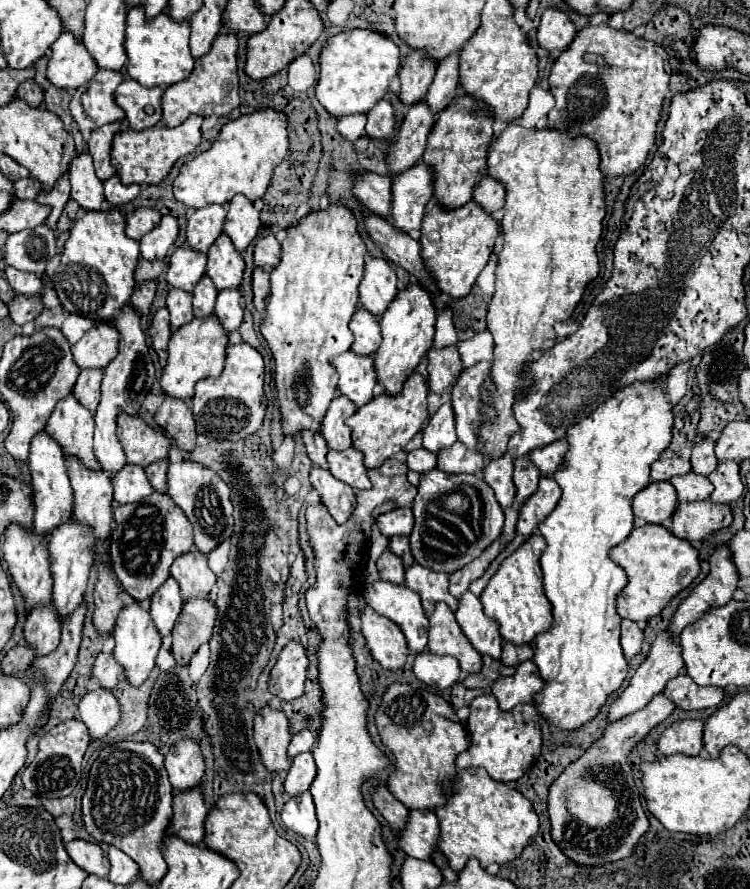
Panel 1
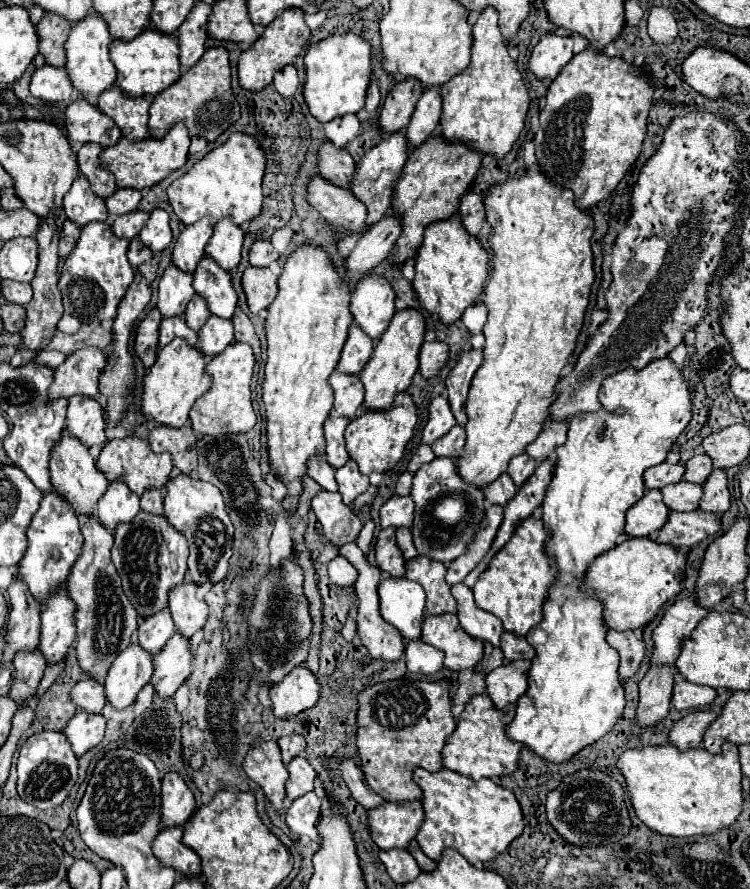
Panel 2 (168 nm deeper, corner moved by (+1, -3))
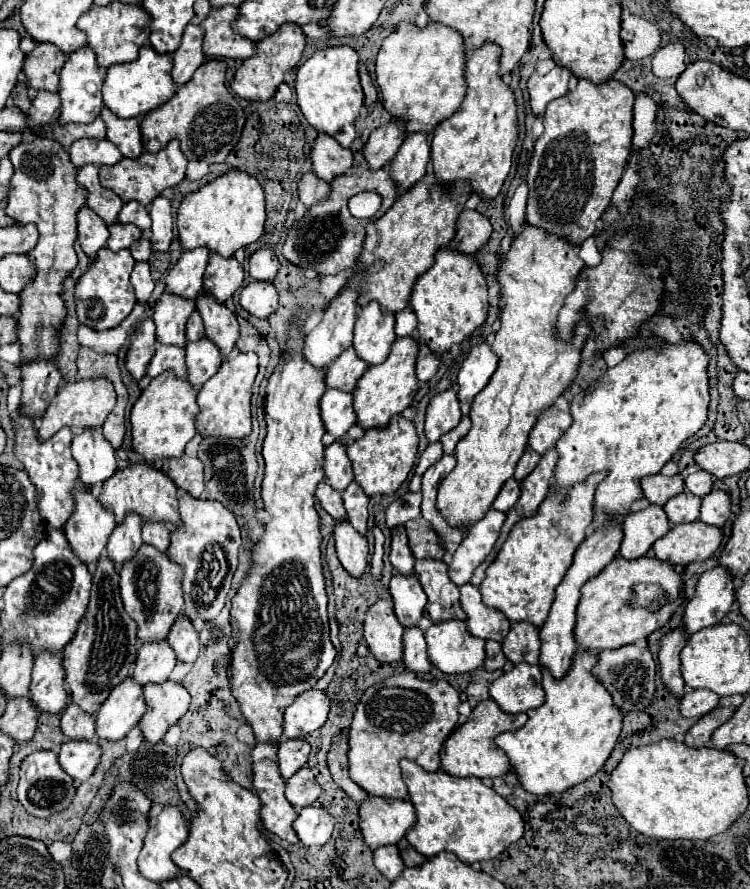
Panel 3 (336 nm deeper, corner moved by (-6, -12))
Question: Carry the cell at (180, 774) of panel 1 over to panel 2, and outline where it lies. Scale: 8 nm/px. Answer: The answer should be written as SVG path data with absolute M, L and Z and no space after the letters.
M168 771L162 779L162 811L164 811L164 827L182 825L194 813L194 795L186 783L186 779L176 773Z

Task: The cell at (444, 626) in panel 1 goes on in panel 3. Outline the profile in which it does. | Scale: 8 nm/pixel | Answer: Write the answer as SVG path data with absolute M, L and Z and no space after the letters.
M463 620L437 622L425 632L427 654L443 674L473 672L483 666L485 640L465 632Z

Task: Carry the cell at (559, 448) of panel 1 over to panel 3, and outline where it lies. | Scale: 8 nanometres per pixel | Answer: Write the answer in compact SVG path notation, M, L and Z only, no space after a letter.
M551 406L539 414L539 422L533 426L529 434L529 446L535 452L545 454L545 450L553 448L569 426L571 426L571 414L559 410L557 406Z

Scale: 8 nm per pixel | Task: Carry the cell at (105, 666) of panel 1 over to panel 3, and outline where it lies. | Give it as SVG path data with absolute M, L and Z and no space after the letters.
M67 704L65 712L61 714L61 732L73 740L89 740L95 734L95 718L83 714L77 706Z

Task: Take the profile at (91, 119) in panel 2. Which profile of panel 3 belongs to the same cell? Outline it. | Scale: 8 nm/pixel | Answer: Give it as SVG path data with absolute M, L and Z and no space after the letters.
M83 138L83 140L73 142L69 148L69 156L71 156L71 162L75 164L75 168L81 168L85 164L113 166L123 158L119 154L119 150L115 146L111 146L111 142L91 140L91 138Z

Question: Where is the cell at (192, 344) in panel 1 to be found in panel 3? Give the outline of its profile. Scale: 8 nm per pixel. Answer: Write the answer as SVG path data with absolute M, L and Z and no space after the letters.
M171 374L153 378L131 408L129 422L133 452L141 454L147 464L161 464L165 458L179 458L185 444L195 436L195 416L199 410L195 398L195 388L183 378L171 378Z

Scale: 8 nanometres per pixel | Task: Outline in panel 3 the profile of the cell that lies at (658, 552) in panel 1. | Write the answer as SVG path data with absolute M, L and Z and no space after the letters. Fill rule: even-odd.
M617 556L611 564L607 564L595 578L587 580L581 590L579 606L577 606L577 622L575 622L575 644L577 648L599 652L599 650L615 650L627 644L633 644L635 640L647 638L651 632L663 628L673 612L677 610L681 594L681 576L673 570L673 566L667 566L667 562L659 562L657 558L635 558L625 560ZM633 584L661 584L661 588L667 592L667 602L663 602L657 610L655 608L641 608L631 606L629 600L633 596L631 586Z

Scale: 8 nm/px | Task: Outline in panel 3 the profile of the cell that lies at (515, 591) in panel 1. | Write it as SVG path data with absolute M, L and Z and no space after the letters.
M607 470L593 472L585 482L571 486L565 494L555 484L549 486L547 498L537 508L535 516L521 518L497 558L485 572L485 580L479 586L483 602L501 610L511 622L533 622L541 626L547 620L547 610L555 600L555 588L567 574L573 562L573 554L587 536L587 528L593 522L593 496L597 484L607 476Z

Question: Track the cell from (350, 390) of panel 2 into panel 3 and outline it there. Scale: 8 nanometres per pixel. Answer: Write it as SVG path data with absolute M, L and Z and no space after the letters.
M331 388L321 396L319 408L321 408L323 428L327 434L341 438L355 424L355 412L351 402L353 402L351 394Z

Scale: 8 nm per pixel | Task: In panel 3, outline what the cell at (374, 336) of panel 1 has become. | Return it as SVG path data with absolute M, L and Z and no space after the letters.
M347 348L327 368L325 384L327 384L327 388L337 388L337 390L343 390L343 392L353 392L357 380L365 372L365 368L367 368L367 364L363 364L363 362L359 362L359 358L355 358L355 350Z

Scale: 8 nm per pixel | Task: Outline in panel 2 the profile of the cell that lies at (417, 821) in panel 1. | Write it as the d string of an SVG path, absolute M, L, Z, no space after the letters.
M420 801L384 803L368 811L372 839L380 849L408 849L424 823L424 809Z

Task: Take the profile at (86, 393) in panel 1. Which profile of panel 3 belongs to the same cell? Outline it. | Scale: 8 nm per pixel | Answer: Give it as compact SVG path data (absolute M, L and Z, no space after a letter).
M81 430L73 436L71 452L75 462L79 464L79 482L85 488L95 488L109 480L115 466L115 450L103 438L101 430Z

